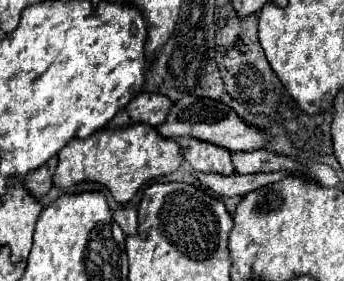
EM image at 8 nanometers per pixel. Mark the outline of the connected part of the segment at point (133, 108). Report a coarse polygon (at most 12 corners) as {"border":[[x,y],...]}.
{"border":[[140,92],[106,128],[164,122],[172,100]]}

